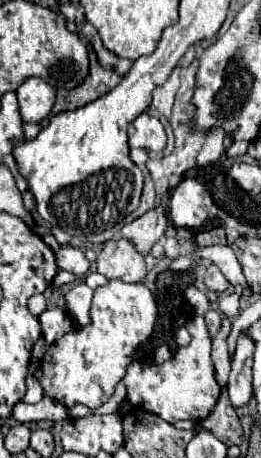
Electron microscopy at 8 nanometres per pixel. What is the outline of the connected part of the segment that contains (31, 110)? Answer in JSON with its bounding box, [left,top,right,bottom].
[16,78,56,122]

